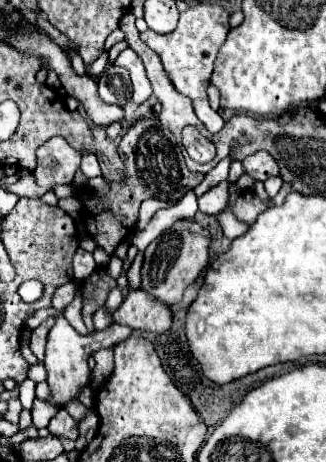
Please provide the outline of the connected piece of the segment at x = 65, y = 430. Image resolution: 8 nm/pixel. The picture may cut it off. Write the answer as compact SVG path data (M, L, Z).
M59 409L57 415L51 419L49 431L53 435L57 435L57 437L67 437L67 439L73 439L73 441L79 437L77 423L75 423L75 419L65 409Z

